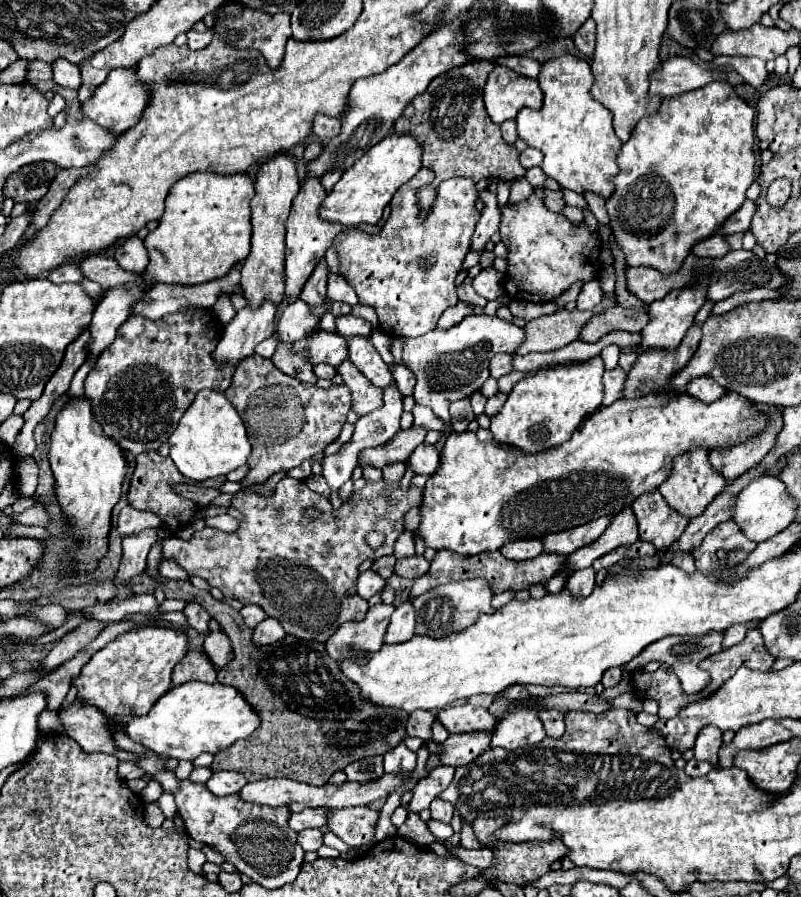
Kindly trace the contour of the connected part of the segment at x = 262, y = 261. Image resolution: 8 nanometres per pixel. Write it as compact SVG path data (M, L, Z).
M276 153L260 165L254 181L256 197L252 199L252 251L242 267L242 293L250 307L258 307L264 299L280 303L284 299L284 223L290 213L292 199L300 191L296 163L288 153Z

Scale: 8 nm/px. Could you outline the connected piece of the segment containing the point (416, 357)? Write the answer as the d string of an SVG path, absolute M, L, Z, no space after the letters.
M468 315L458 325L446 331L430 331L422 337L404 341L404 361L416 375L414 395L444 395L430 397L430 409L444 421L450 419L448 405L460 395L472 395L482 387L482 383L490 377L488 363L496 353L512 355L516 347L524 341L524 329L514 325L512 321L504 321L500 317L490 315Z

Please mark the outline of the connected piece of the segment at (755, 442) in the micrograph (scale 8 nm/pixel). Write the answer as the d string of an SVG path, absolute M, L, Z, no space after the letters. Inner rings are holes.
M760 405L760 411L768 413L768 417L772 419L762 433L748 439L746 443L732 445L724 451L712 451L708 455L712 469L718 471L726 481L740 477L750 467L758 465L762 461L762 457L774 447L776 435L782 427L782 411L778 407L770 407L770 405Z

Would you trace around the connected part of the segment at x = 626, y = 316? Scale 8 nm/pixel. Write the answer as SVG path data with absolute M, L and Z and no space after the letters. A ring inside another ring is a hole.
M616 305L612 307L612 311L604 311L604 315L596 315L596 319L590 319L588 327L580 331L580 339L588 343L596 343L600 337L608 335L614 329L640 333L640 329L646 323L648 323L646 309L622 309L620 305Z

